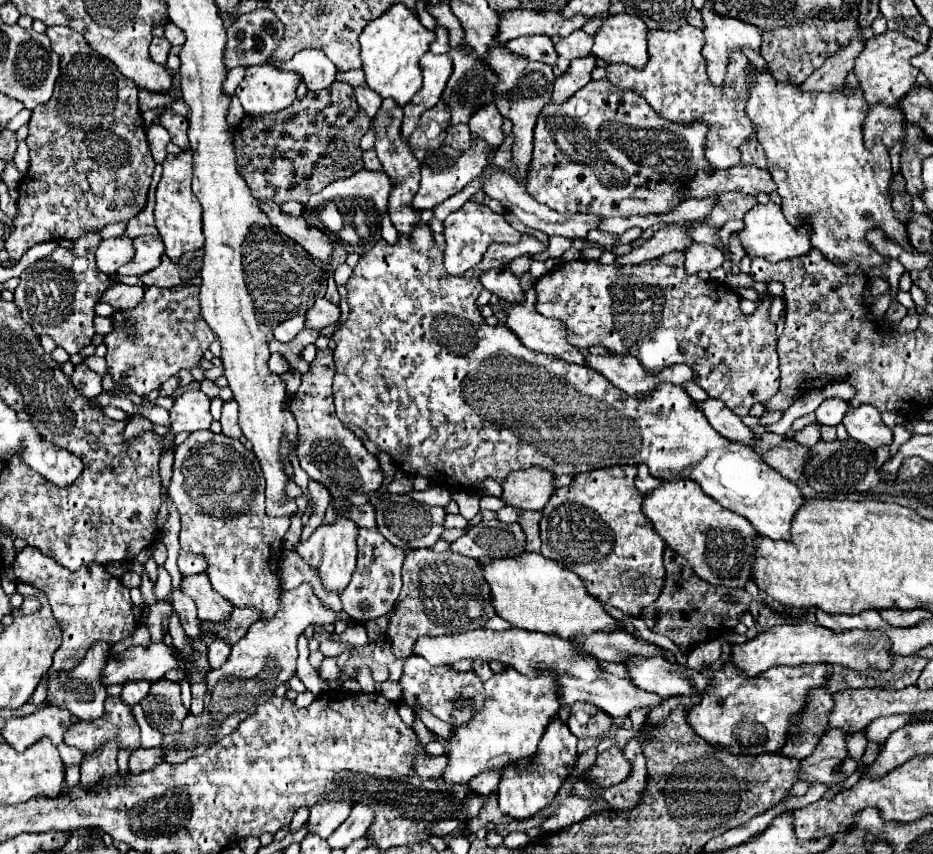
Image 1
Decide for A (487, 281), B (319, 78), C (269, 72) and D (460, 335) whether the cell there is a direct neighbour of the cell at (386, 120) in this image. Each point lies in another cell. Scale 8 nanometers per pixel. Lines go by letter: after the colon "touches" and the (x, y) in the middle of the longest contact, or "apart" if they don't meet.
A: apart
B: apart
C: apart
D: touches (412, 230)

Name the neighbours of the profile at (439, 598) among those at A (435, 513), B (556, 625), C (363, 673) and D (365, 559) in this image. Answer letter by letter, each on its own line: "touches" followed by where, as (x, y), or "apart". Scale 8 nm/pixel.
A: touches (417, 549)
B: touches (488, 588)
C: apart
D: touches (402, 582)

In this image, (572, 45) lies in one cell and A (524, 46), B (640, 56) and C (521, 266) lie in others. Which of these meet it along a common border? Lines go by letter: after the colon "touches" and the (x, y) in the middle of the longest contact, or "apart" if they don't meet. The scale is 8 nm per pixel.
A: touches (556, 54)
B: touches (592, 44)
C: apart

